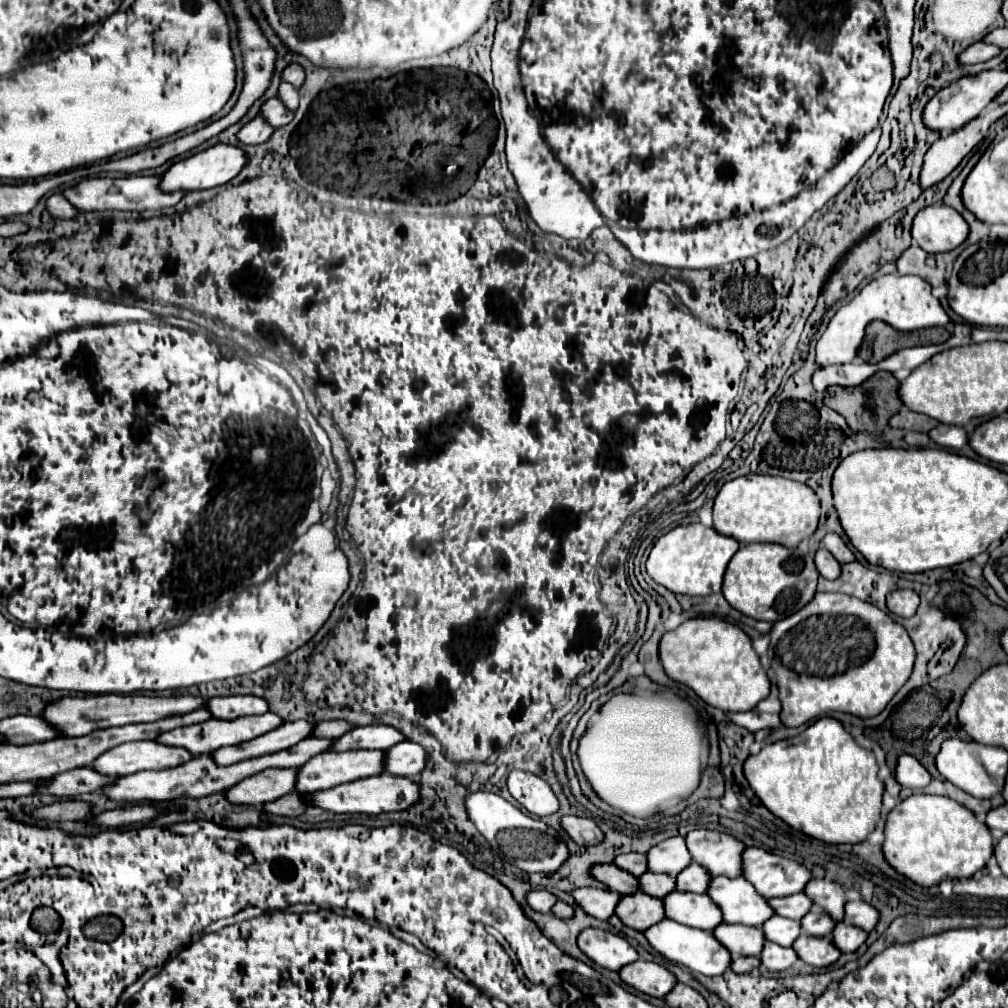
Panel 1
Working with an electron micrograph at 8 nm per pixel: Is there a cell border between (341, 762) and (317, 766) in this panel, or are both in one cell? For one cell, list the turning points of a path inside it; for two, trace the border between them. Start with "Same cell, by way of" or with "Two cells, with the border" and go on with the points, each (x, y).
Same cell, by way of (329, 764)

